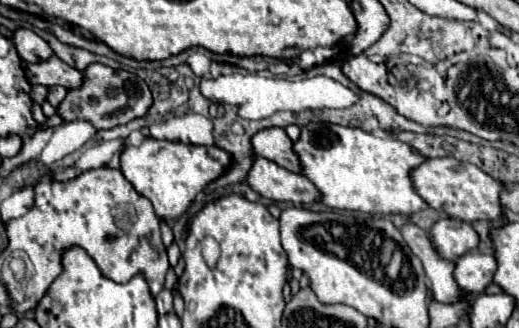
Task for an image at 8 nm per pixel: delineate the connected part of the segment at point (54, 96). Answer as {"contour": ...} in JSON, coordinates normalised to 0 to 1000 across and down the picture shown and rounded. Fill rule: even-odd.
{"contour":[[[102,262],[102,268],[94,268],[91,305],[98,311],[102,329],[114,329],[114,317],[121,311],[121,293],[129,293],[129,268],[121,268],[121,262]]]}

